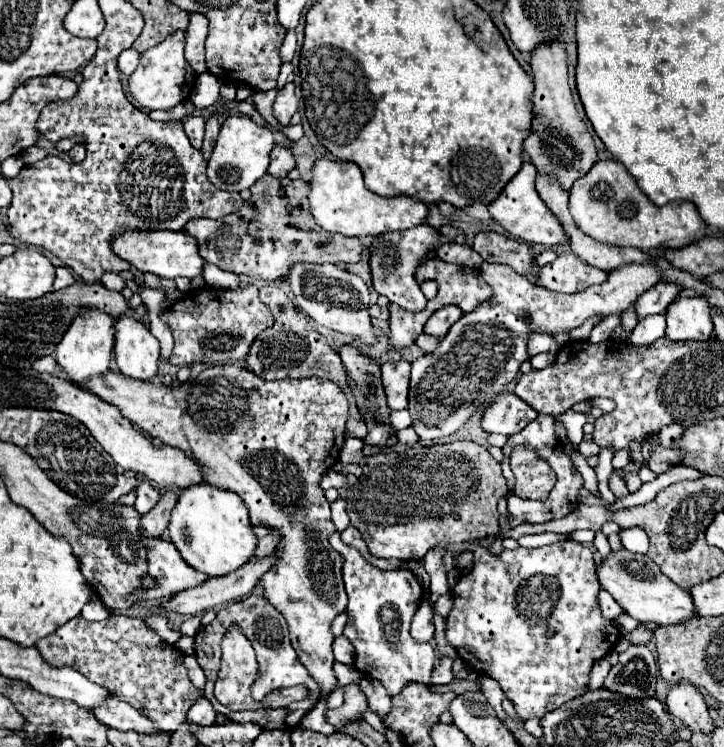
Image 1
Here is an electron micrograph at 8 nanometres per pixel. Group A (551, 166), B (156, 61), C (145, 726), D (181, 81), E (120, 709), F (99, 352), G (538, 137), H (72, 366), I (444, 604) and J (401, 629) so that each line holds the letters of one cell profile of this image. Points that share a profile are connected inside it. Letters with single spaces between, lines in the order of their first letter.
A G
B D
C E
F H
I
J

